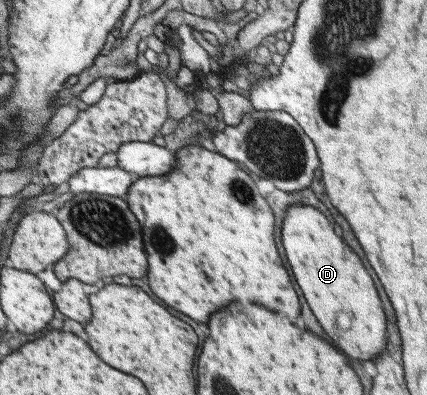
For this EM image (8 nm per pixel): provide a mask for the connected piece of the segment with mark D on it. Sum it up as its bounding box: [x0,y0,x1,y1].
[281,205,387,361]

